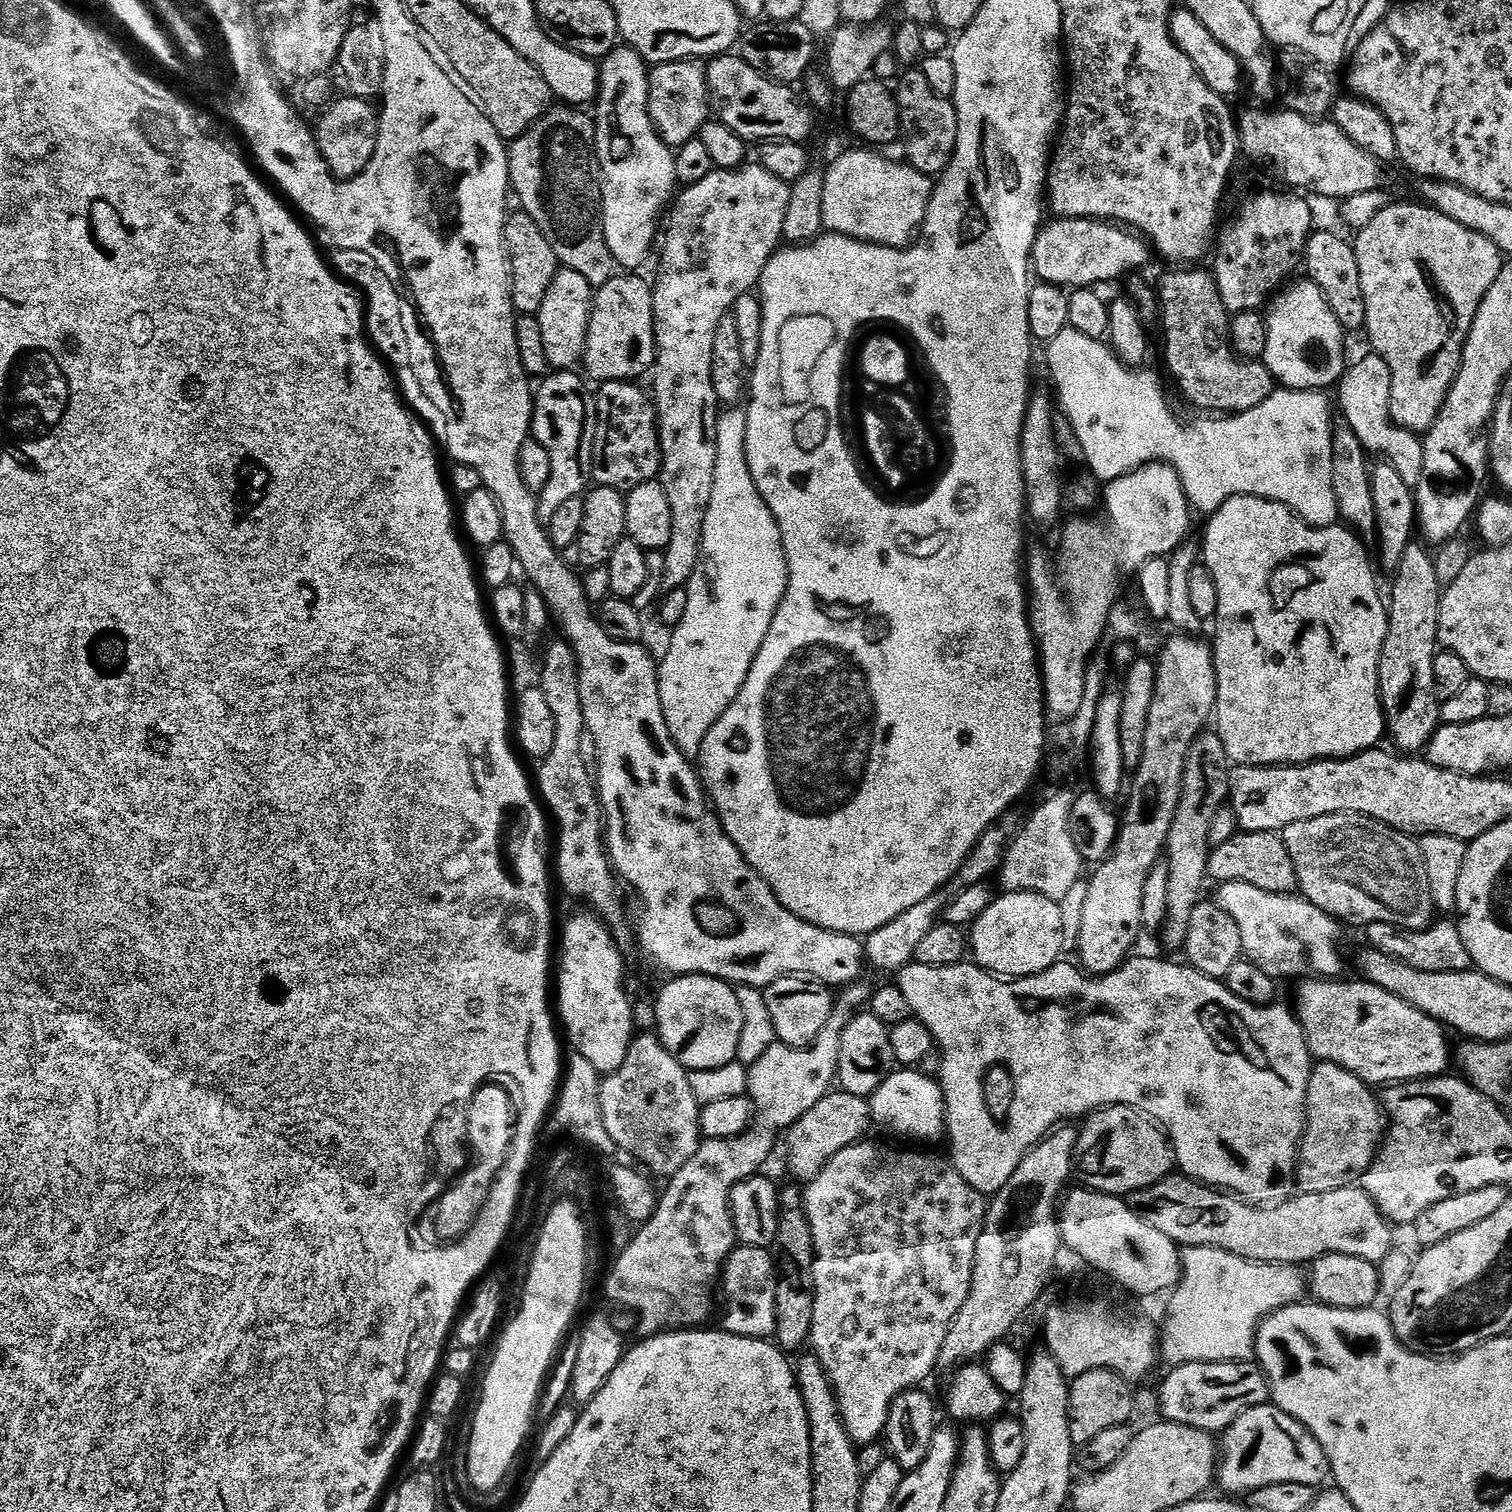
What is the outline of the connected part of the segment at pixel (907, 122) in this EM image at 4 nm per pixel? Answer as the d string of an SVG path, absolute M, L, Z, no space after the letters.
M908 70L899 77L895 85L896 101L900 107L900 140L904 144L907 163L922 174L936 178L946 170L956 149L958 118L956 105L946 96L934 94L926 74Z

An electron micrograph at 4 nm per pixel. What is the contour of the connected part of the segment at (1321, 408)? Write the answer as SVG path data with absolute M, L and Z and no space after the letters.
M1067 328L1058 334L1058 338L1047 341L1048 348L1048 368L1052 371L1052 380L1056 383L1055 399L1058 401L1058 408L1064 411L1064 416L1068 419L1068 424L1072 427L1072 432L1076 435L1076 440L1080 443L1080 452L1084 455L1084 460L1088 463L1087 471L1100 482L1111 482L1122 478L1146 466L1147 464L1159 464L1163 462L1169 469L1176 471L1175 479L1179 487L1184 489L1184 494L1188 498L1189 505L1205 514L1218 511L1227 500L1233 500L1235 496L1257 496L1267 500L1277 500L1278 503L1286 505L1289 510L1295 512L1297 516L1306 524L1311 524L1314 528L1330 528L1337 523L1340 511L1338 502L1334 498L1334 486L1332 485L1332 408L1328 405L1328 400L1323 391L1318 392L1297 392L1287 386L1276 390L1272 396L1266 398L1260 406L1255 406L1249 412L1229 415L1227 418L1210 418L1214 420L1200 420L1197 424L1183 424L1178 417L1172 413L1172 408L1168 405L1168 400L1164 397L1164 388L1160 385L1160 380L1149 370L1133 370L1125 368L1124 363L1113 354L1111 347L1105 342L1094 342L1094 338L1086 338L1086 334L1078 334L1078 330Z

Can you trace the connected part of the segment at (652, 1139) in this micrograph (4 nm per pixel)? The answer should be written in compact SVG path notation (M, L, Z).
M637 1035L626 1054L626 1062L601 1079L602 1118L620 1152L629 1152L633 1156L631 1159L653 1177L671 1178L694 1158L701 1146L702 1105L696 1100L688 1081L689 1069L670 1055L659 1035L651 1035Z

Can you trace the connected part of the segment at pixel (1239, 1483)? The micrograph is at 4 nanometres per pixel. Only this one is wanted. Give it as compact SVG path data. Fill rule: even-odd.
M1269 1402L1244 1413L1223 1433L1218 1448L1218 1484L1228 1492L1251 1494L1271 1484L1301 1484L1316 1488L1329 1479L1328 1459L1302 1422Z

